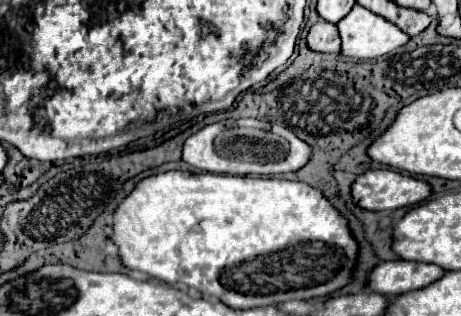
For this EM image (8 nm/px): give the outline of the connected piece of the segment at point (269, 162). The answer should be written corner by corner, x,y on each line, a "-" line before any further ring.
251,118
223,120
209,124
185,140
183,162
203,172
215,174
241,174
241,176
271,176
301,170
313,148
299,140
289,128
269,122
257,122

